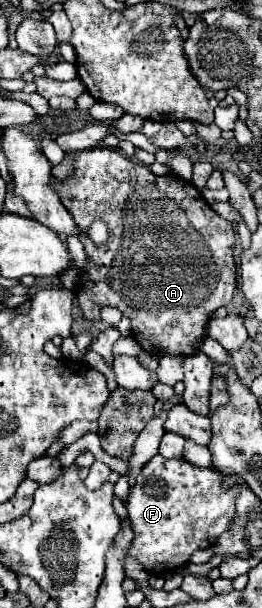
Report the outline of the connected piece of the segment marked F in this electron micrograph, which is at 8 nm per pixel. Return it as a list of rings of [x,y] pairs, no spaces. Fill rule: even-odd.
[[[154,455],[136,477],[136,483],[128,497],[128,517],[132,521],[134,539],[130,545],[130,555],[138,559],[148,573],[164,573],[188,563],[196,549],[210,549],[218,537],[230,529],[236,515],[236,497],[240,495],[240,485],[224,487],[224,473],[210,467],[198,467],[184,459],[166,459]]]

